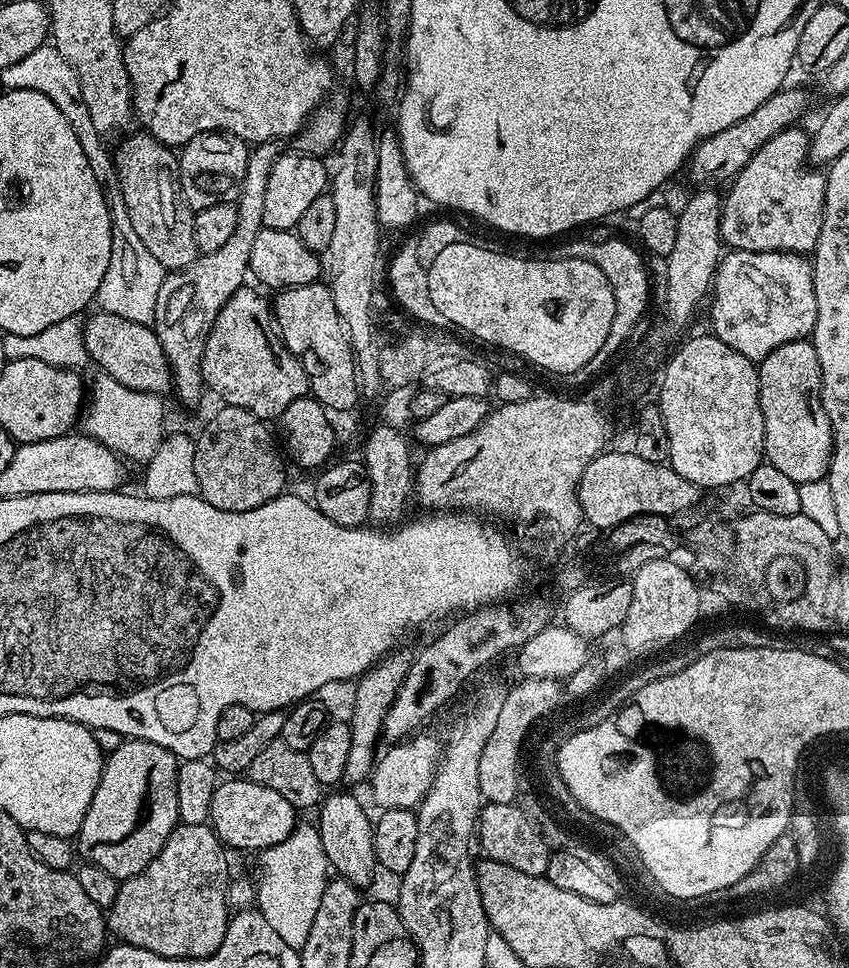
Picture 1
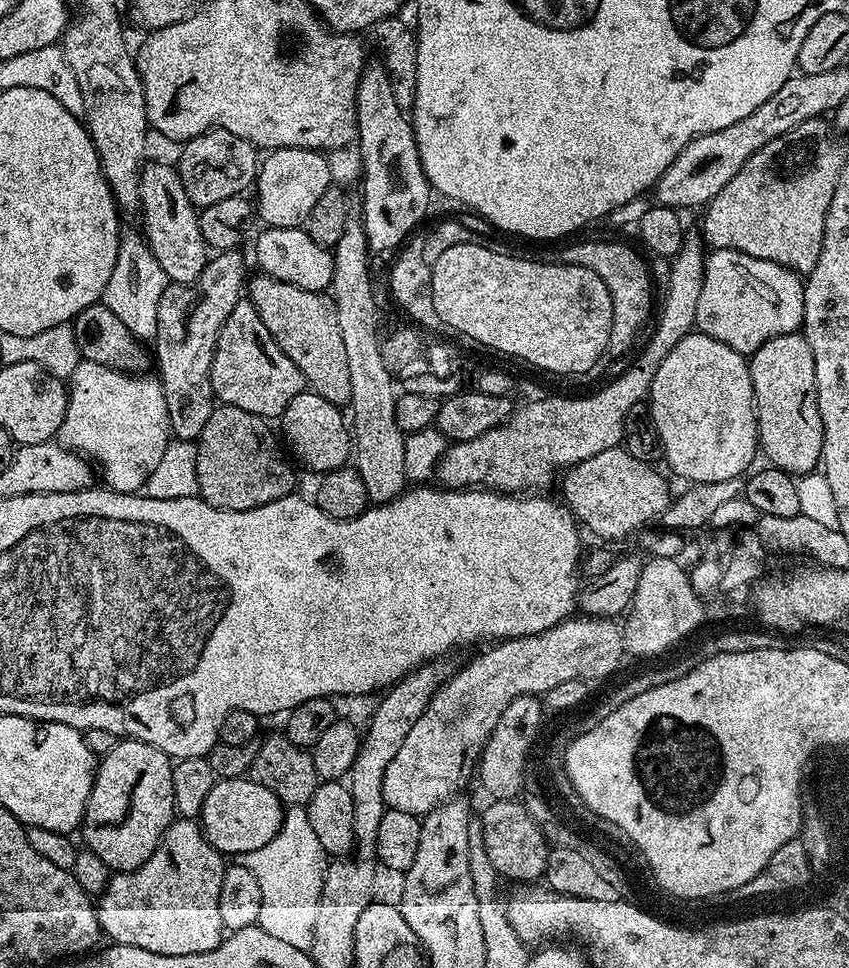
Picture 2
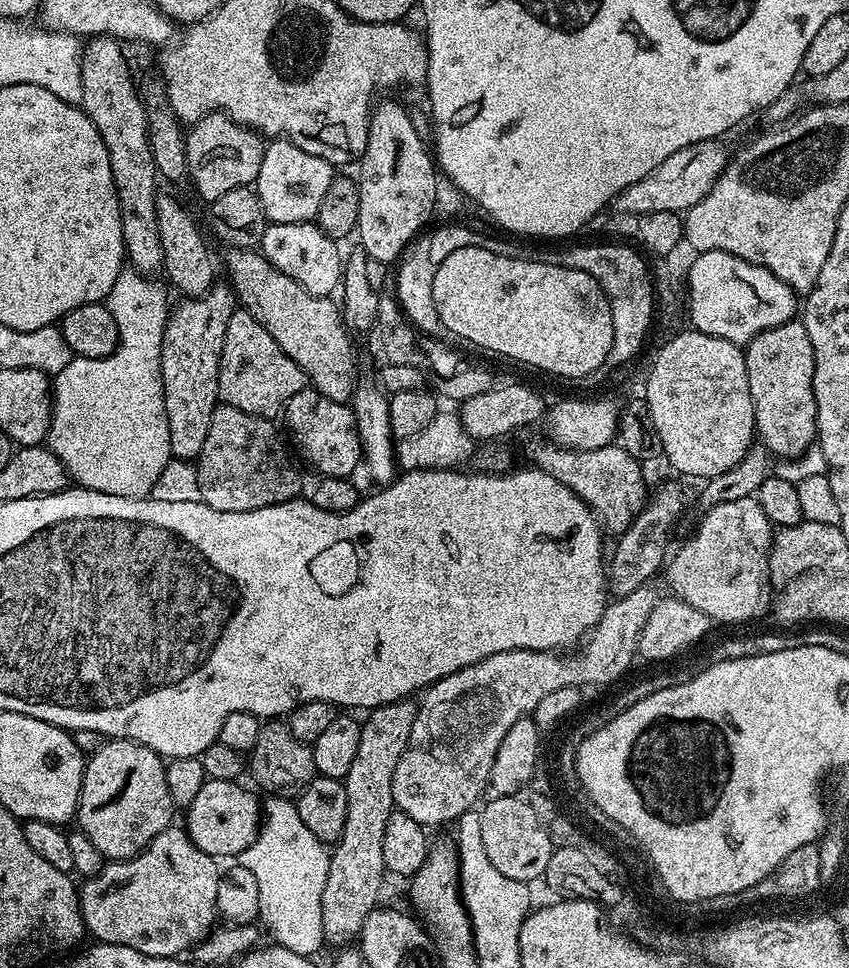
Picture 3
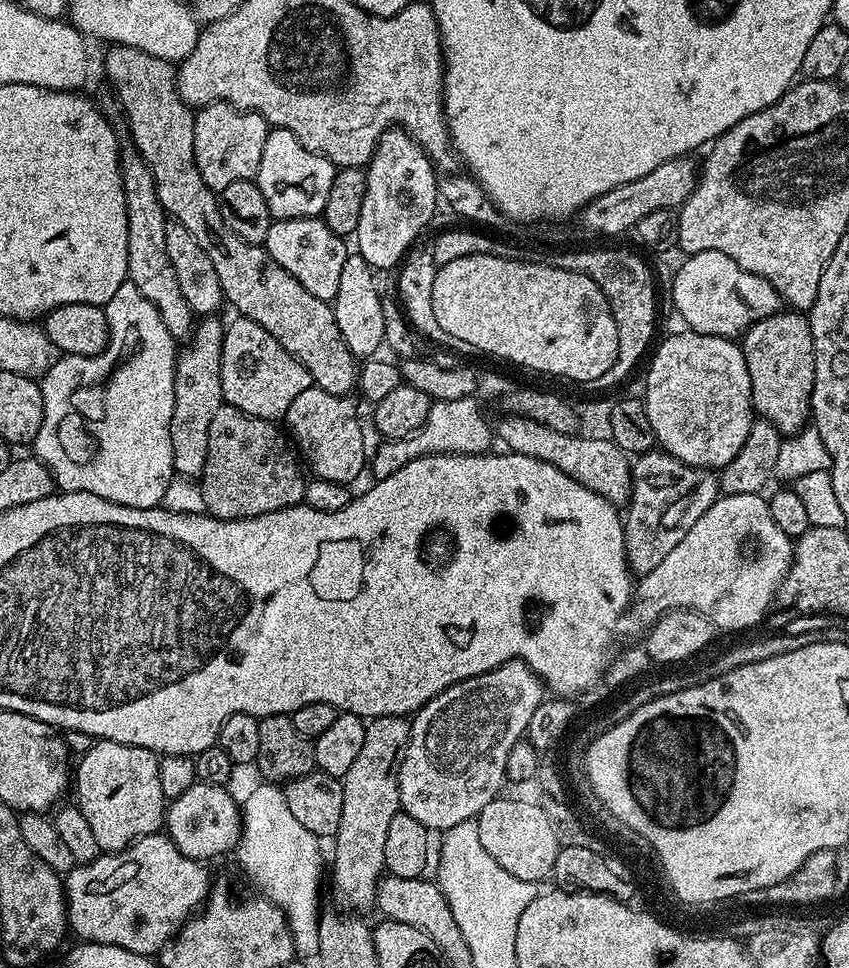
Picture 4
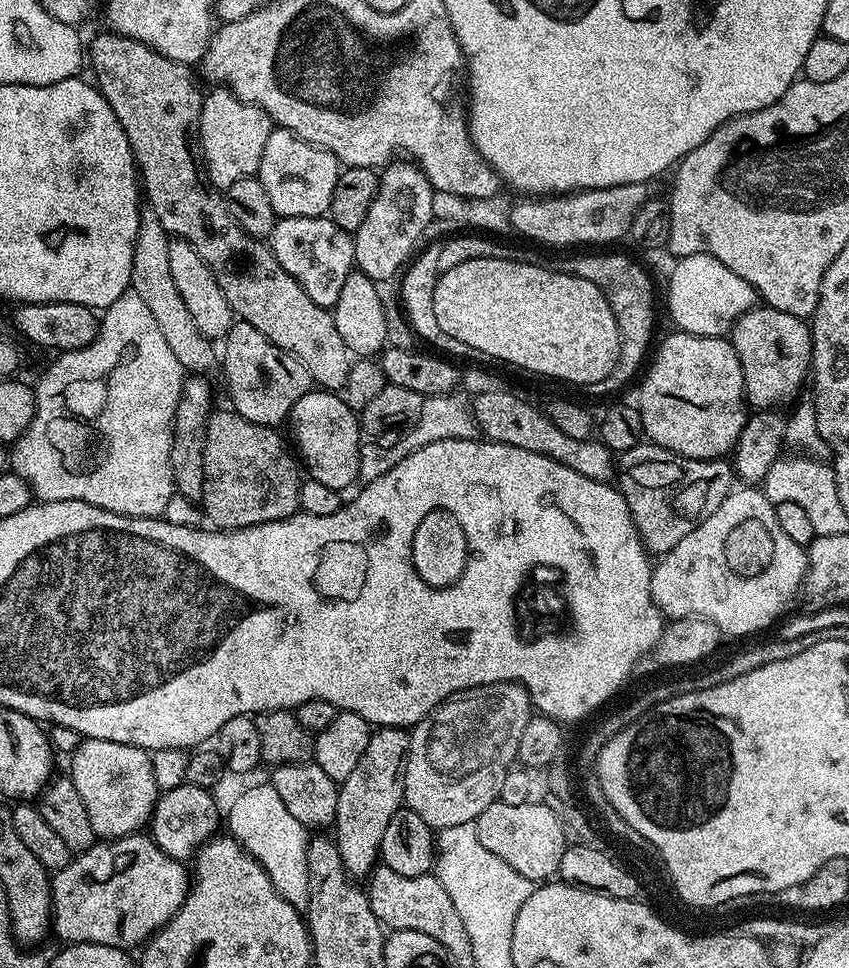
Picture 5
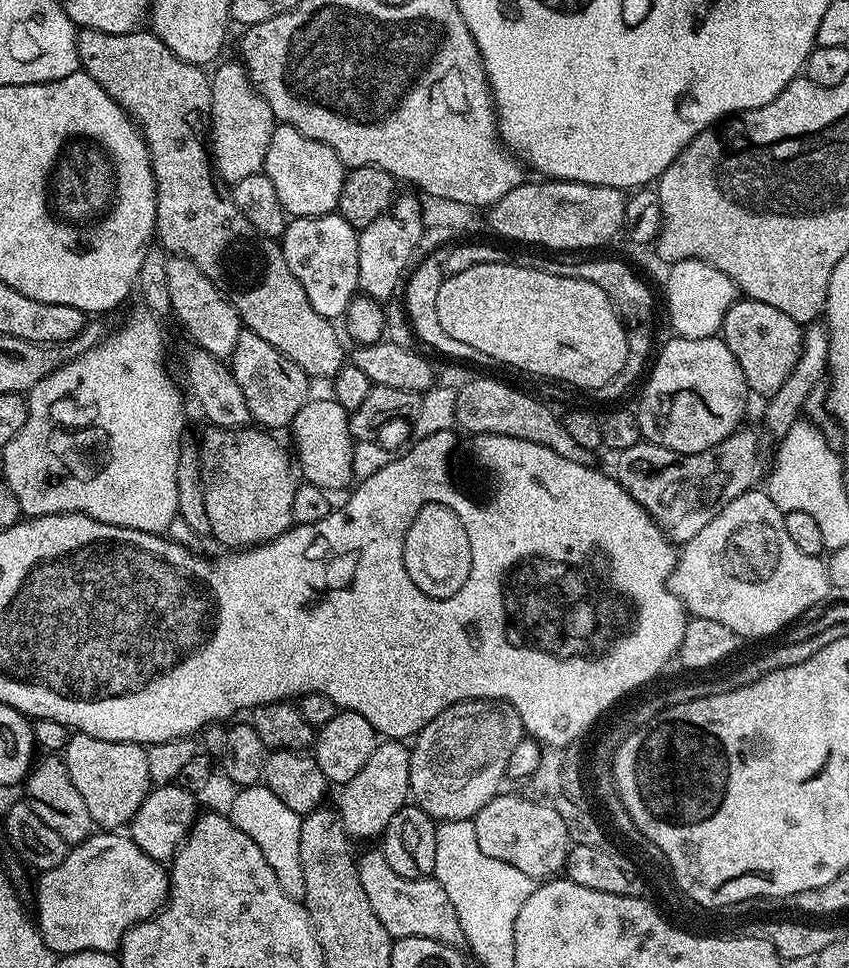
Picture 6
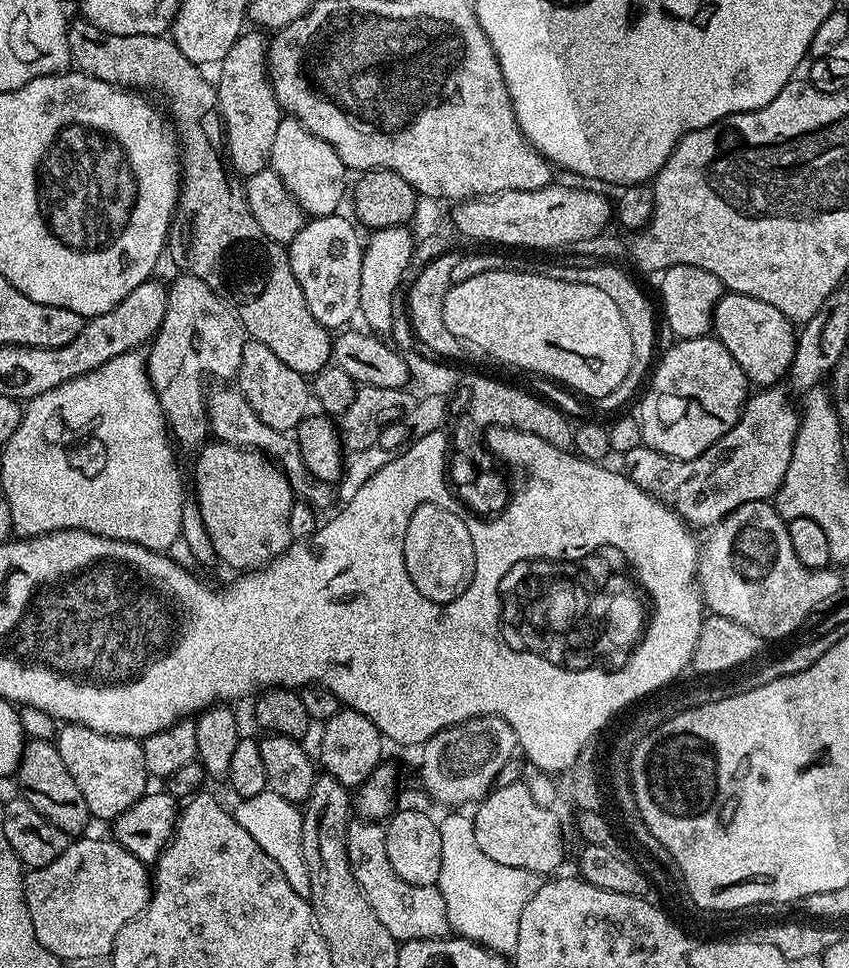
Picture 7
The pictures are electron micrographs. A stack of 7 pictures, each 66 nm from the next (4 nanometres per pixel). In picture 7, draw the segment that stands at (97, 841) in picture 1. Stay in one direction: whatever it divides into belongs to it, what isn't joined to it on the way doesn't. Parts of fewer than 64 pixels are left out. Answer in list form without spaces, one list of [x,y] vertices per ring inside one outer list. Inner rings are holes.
[[[65,723],[57,731],[54,741],[58,754],[62,754],[62,762],[66,762],[66,770],[70,770],[70,778],[82,790],[82,798],[86,798],[89,817],[100,820],[115,821],[134,802],[138,802],[149,791],[150,777],[146,770],[144,746],[139,739],[131,736],[107,736],[101,732],[90,730],[81,724]]]

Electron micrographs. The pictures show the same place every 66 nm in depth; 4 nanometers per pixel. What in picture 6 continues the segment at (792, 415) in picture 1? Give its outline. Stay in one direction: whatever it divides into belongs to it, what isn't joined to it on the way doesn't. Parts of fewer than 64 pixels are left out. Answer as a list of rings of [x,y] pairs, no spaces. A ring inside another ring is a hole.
[[[738,298],[730,310],[726,310],[722,339],[730,354],[734,354],[738,366],[742,366],[749,389],[755,395],[757,392],[762,398],[769,398],[794,370],[802,350],[804,331],[802,325],[782,314],[782,310],[774,310],[774,306],[766,306],[766,302]]]

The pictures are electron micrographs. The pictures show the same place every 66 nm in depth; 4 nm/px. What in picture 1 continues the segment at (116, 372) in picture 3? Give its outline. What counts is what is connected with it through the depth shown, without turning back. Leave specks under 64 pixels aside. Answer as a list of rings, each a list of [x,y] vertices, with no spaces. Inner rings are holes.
[[[109,183],[104,189],[104,197],[110,210],[112,223],[112,242],[110,244],[110,266],[106,268],[106,278],[98,286],[95,303],[99,311],[118,314],[118,318],[130,318],[130,322],[155,325],[158,290],[162,290],[166,270],[154,254],[146,247],[142,238],[138,238],[134,226],[130,223],[130,214],[126,210],[124,196],[119,183]],[[100,374],[90,384],[90,399],[82,412],[82,428],[87,435],[102,442],[109,450],[125,461],[147,462],[165,438],[164,404],[155,392],[130,390],[114,378]]]

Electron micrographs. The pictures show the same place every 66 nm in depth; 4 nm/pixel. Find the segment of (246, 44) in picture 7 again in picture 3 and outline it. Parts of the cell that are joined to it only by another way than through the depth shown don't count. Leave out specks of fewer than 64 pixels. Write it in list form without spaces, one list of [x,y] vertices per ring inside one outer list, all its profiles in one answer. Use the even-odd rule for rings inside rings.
[[[211,112],[187,129],[184,138],[187,179],[205,202],[222,198],[229,190],[255,185],[266,144],[259,132],[233,120],[226,112]]]

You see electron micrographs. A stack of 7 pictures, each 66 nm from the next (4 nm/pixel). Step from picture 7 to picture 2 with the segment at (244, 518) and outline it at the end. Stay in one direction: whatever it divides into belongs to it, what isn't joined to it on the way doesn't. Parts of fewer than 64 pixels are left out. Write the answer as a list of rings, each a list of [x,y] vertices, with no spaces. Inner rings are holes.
[[[220,404],[213,407],[206,426],[202,426],[202,434],[195,441],[197,448],[197,480],[200,487],[199,497],[210,506],[221,508],[227,512],[254,510],[258,506],[266,506],[270,502],[278,502],[278,498],[293,495],[296,476],[292,473],[289,457],[282,447],[282,440],[274,431],[267,419],[255,416],[246,410],[238,410],[238,406]]]

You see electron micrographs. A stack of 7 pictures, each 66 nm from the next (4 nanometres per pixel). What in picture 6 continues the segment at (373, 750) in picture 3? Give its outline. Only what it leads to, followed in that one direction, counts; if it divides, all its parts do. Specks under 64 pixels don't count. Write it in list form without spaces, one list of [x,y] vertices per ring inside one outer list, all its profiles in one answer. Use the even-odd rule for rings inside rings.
[[[385,739],[377,743],[374,754],[350,782],[340,789],[338,811],[349,837],[356,840],[372,840],[383,837],[386,826],[400,808],[405,807],[410,796],[410,748],[399,740]]]

